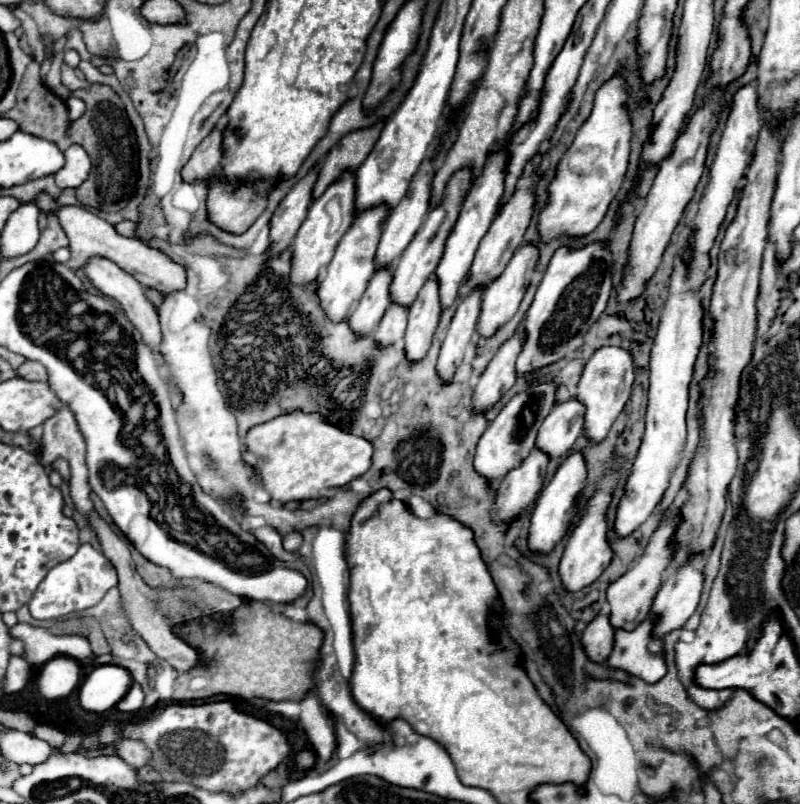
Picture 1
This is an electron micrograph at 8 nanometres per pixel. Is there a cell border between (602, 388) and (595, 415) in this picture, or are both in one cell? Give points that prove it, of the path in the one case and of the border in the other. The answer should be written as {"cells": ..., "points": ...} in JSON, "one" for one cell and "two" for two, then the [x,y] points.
{"cells":"one","points":[[594,397]]}

